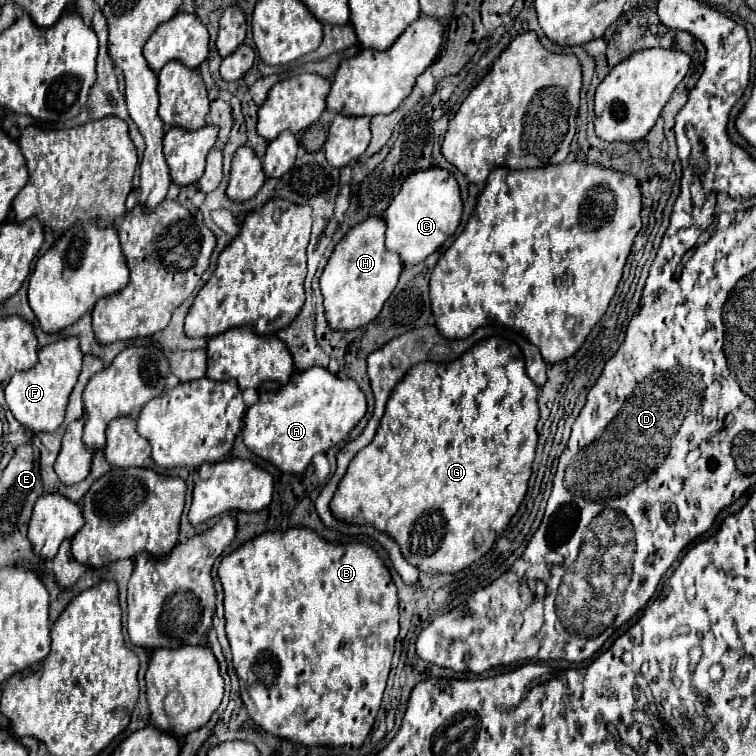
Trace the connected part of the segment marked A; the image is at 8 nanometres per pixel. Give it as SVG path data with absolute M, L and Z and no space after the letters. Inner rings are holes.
M311 367L295 373L279 391L265 391L259 401L247 409L243 441L255 455L273 463L285 473L303 473L313 455L325 453L341 443L367 411L365 393L353 379L329 373L323 367Z

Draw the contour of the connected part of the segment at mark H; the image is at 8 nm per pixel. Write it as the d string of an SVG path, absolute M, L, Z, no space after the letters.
M369 217L355 225L335 247L325 271L321 275L321 293L325 305L325 317L333 331L353 331L373 321L389 295L393 293L401 275L401 259L383 245L385 221L381 217Z

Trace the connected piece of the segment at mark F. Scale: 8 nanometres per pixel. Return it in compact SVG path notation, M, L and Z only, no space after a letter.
M67 337L63 341L41 347L37 365L31 371L23 371L11 377L5 387L5 399L13 417L25 429L35 433L53 433L63 423L69 395L81 373L81 359L83 353L79 349L79 339Z

